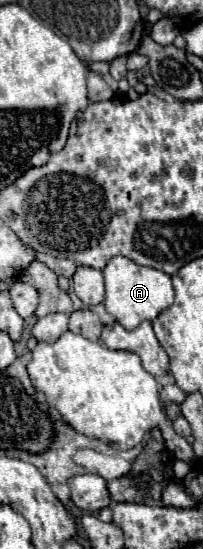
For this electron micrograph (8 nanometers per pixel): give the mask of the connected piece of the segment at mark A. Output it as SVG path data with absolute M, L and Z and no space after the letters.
M114 256L106 264L104 282L106 282L106 310L124 326L124 328L136 328L136 324L144 320L154 320L164 308L168 308L174 302L174 288L172 280L166 272L140 266L132 262L126 256Z

